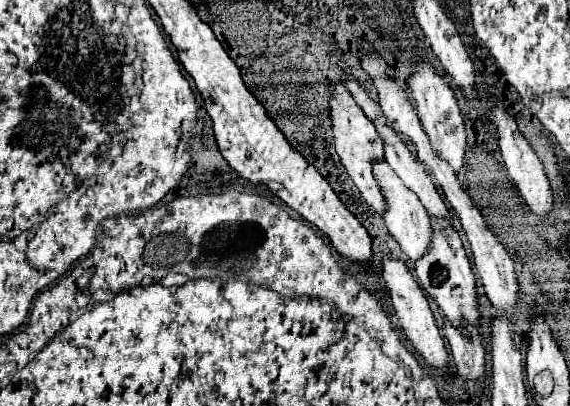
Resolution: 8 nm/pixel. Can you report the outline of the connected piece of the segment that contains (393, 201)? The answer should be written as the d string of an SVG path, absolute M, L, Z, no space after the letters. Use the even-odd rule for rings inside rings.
M385 161L375 165L375 177L377 177L377 183L381 185L381 191L385 193L385 199L387 199L387 211L383 213L385 225L389 229L389 233L397 239L397 243L401 245L401 249L409 257L409 261L415 263L429 251L429 247L433 243L433 227L425 213L425 207L421 205L421 201L417 199L417 195L411 189L401 185L401 179L389 169L389 165Z

